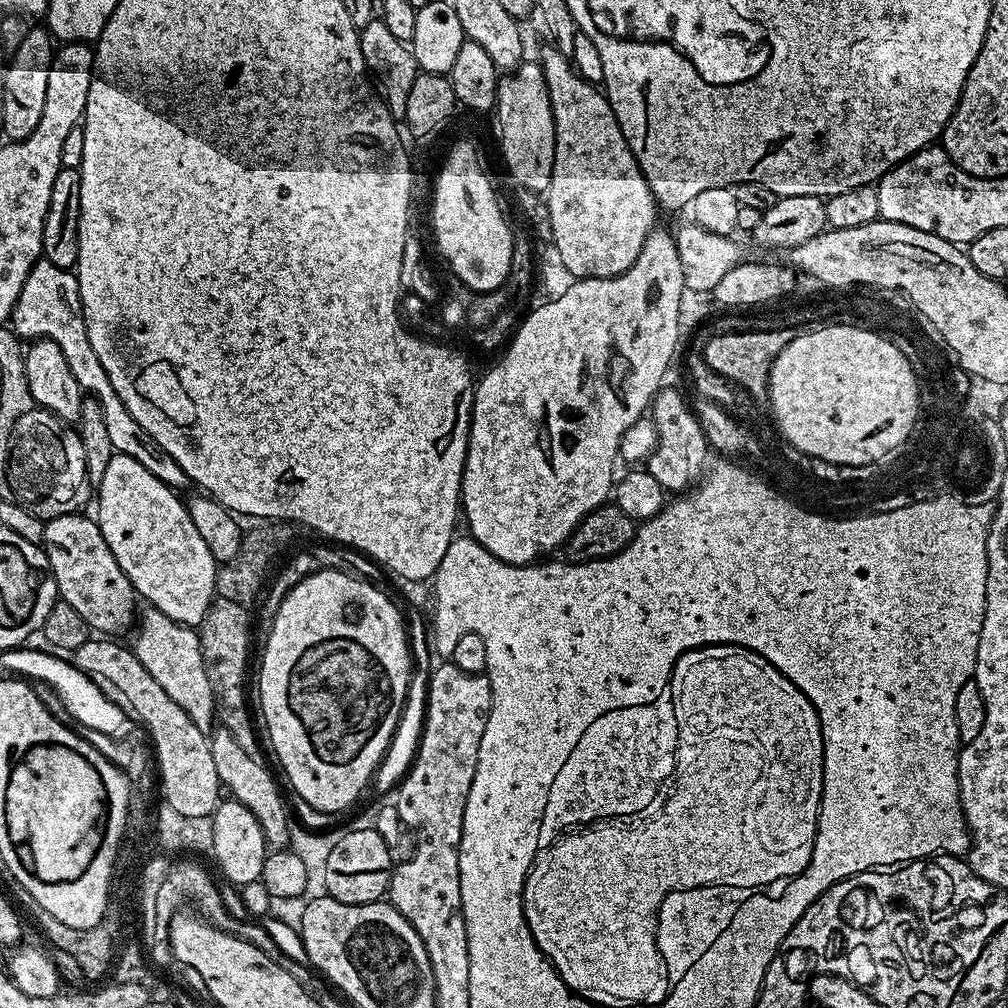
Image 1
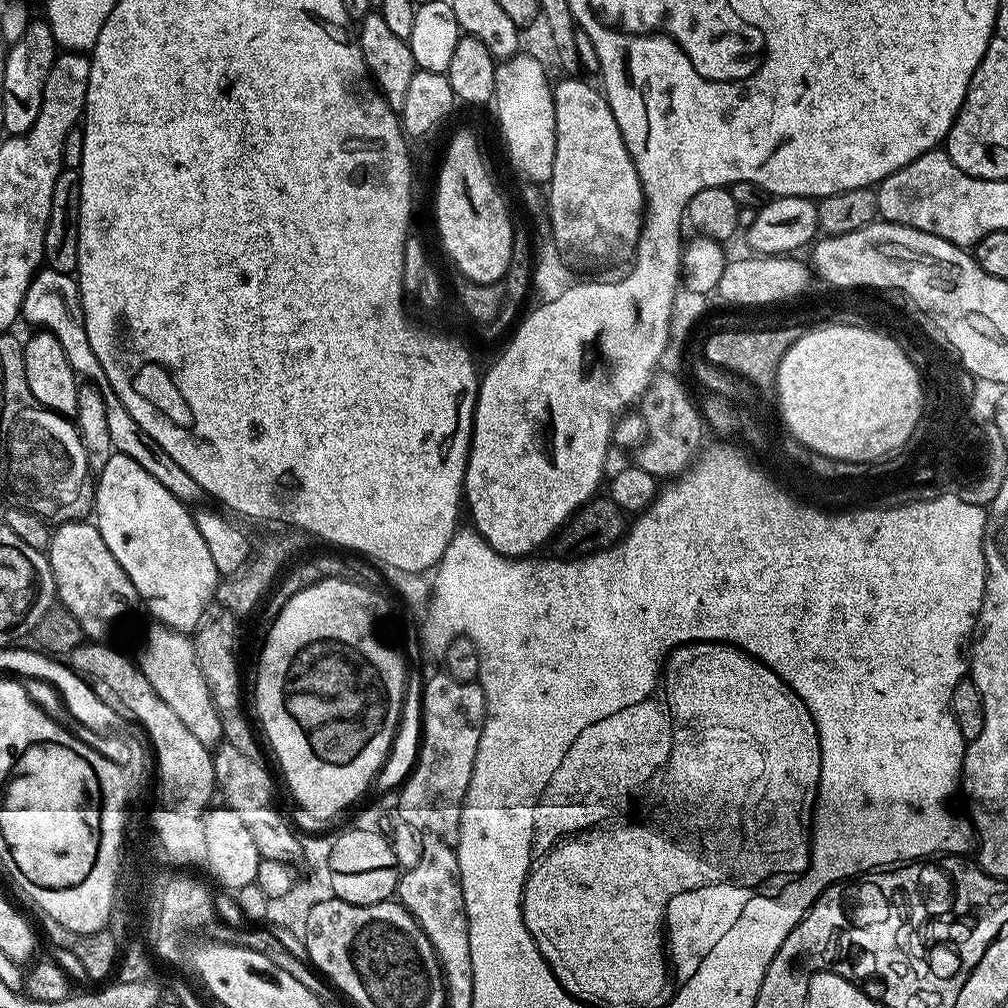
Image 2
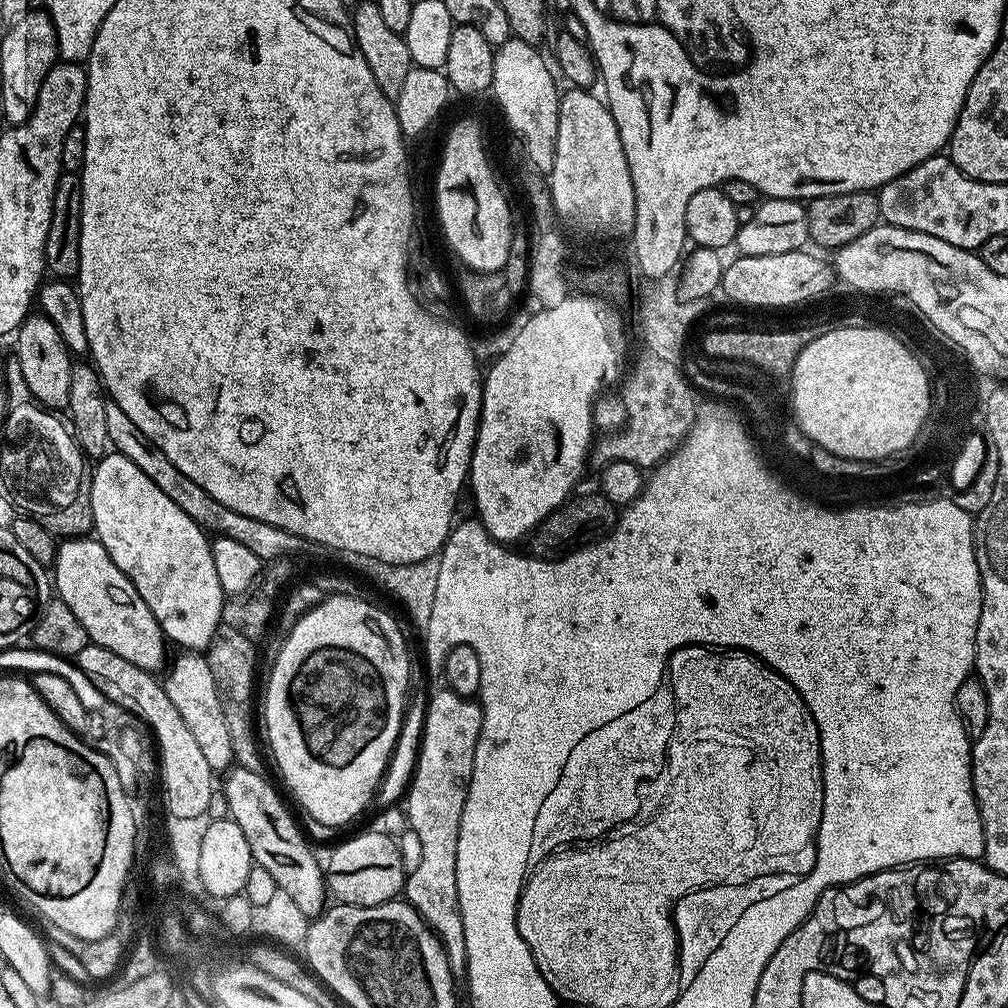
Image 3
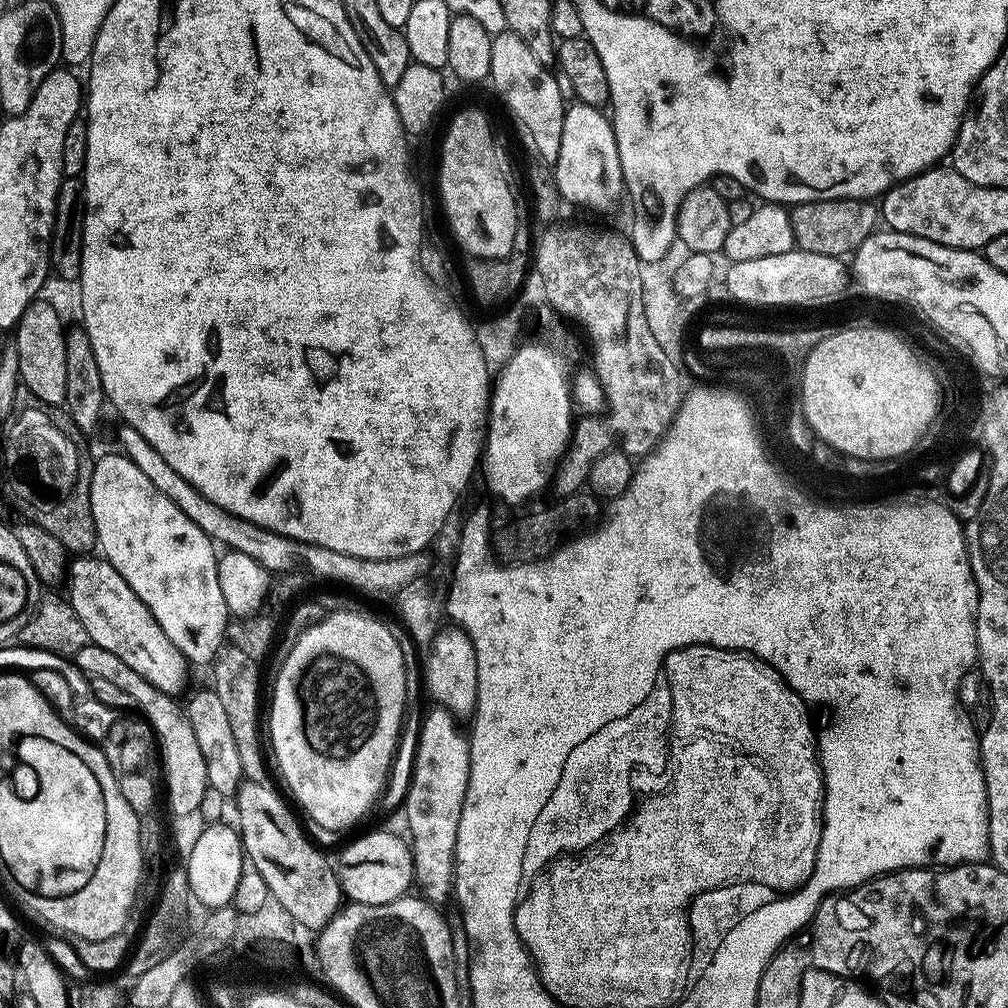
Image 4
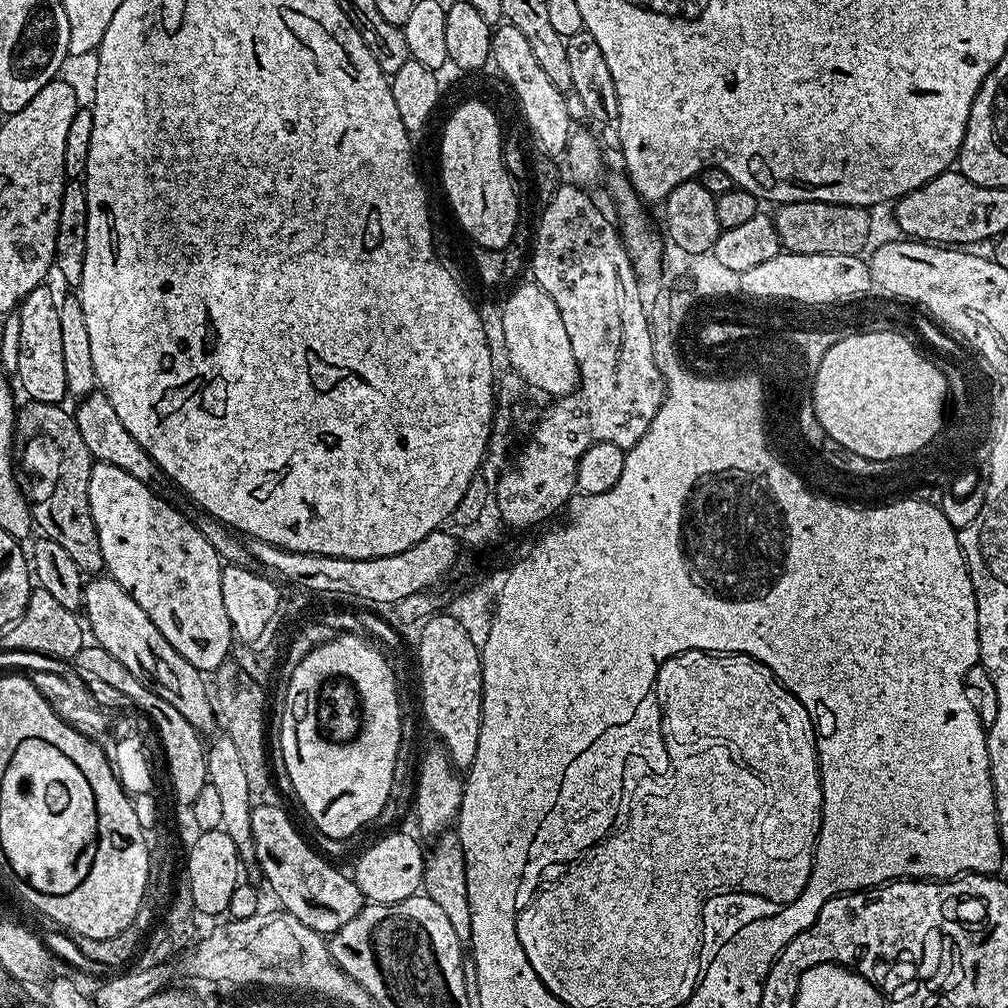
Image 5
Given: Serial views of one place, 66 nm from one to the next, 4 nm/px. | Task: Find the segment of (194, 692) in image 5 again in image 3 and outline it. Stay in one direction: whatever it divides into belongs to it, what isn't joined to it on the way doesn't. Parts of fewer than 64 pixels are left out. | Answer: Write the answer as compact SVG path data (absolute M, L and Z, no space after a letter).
M68 538L57 547L56 563L56 592L55 595L70 610L74 610L74 618L82 622L86 630L89 641L98 646L106 646L106 650L114 650L114 654L119 654L121 658L126 658L126 662L134 662L142 670L153 674L159 673L159 668L164 664L164 644L166 637L164 631L160 628L160 623L154 618L150 606L138 594L134 582L110 558L110 554L100 541L95 538Z

